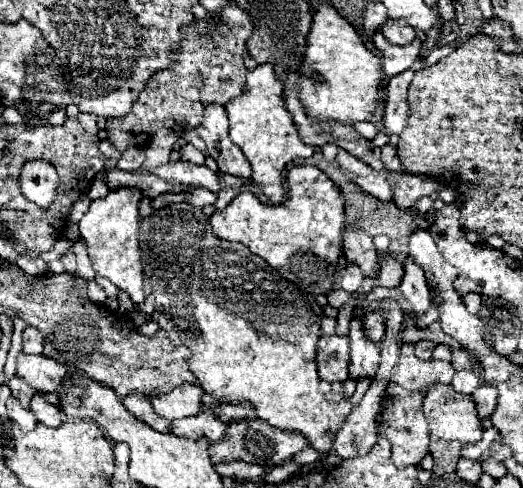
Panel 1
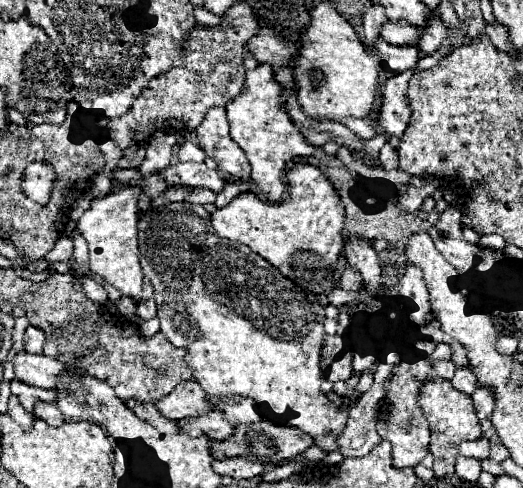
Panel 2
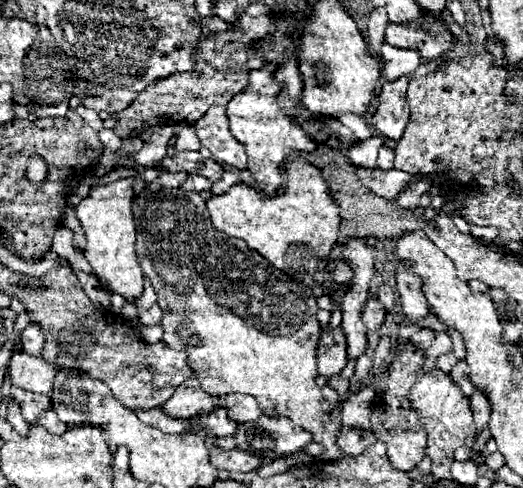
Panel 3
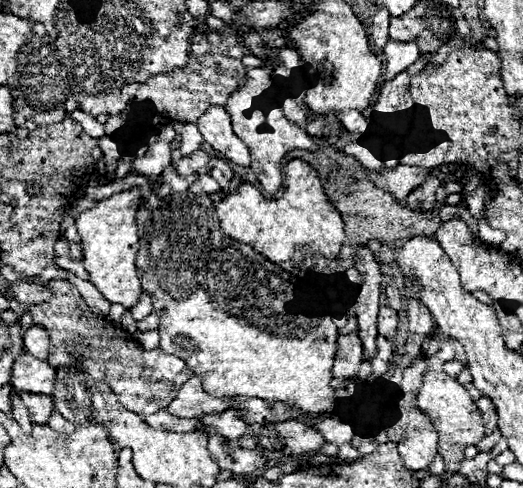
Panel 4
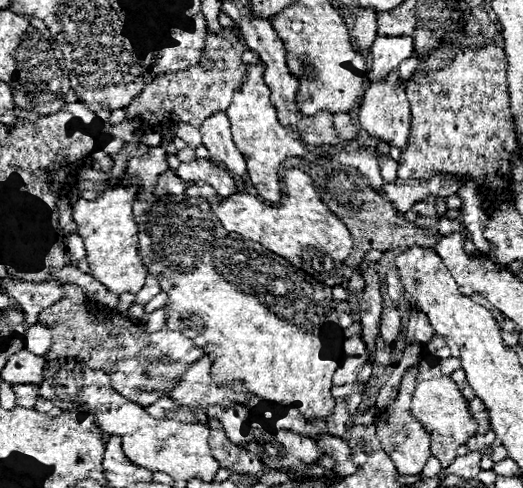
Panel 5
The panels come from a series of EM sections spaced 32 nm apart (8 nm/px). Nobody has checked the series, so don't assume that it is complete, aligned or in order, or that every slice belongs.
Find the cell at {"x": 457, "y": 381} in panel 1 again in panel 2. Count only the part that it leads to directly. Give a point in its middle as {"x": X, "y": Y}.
{"x": 463, "y": 381}

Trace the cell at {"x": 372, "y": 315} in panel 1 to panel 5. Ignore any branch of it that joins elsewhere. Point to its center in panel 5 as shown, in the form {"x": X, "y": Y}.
{"x": 390, "y": 327}

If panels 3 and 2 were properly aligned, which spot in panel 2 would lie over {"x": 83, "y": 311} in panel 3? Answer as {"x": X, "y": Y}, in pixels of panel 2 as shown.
{"x": 84, "y": 311}

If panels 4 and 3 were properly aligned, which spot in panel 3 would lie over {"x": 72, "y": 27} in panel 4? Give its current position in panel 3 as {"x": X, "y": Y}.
{"x": 79, "y": 30}

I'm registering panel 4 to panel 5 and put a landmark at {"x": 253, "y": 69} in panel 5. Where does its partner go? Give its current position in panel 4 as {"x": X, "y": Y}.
{"x": 256, "y": 72}

